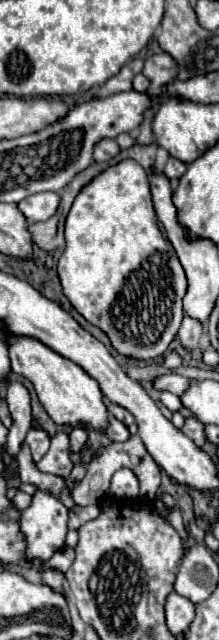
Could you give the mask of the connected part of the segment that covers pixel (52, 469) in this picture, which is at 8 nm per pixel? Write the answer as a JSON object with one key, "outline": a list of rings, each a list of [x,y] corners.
{"outline":[[[56,432],[52,434],[52,444],[48,454],[36,464],[36,468],[40,472],[48,472],[48,474],[58,474],[68,478],[74,462],[70,460],[70,452],[68,452],[68,434],[66,432]]]}

